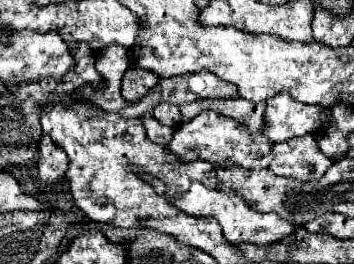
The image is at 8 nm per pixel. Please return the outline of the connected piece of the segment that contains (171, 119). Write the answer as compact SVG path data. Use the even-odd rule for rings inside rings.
M161 103L153 110L153 117L163 125L175 127L180 122L181 115L178 106Z

